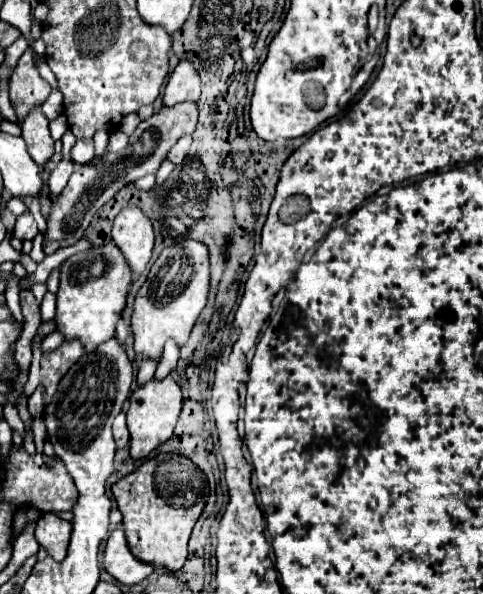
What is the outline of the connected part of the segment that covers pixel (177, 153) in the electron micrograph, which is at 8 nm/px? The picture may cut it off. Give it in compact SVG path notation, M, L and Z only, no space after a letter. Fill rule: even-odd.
M190 135L180 137L178 143L168 151L168 161L172 161L174 165L182 165L186 161L186 155L188 155L188 149L190 149L190 141L192 141Z

